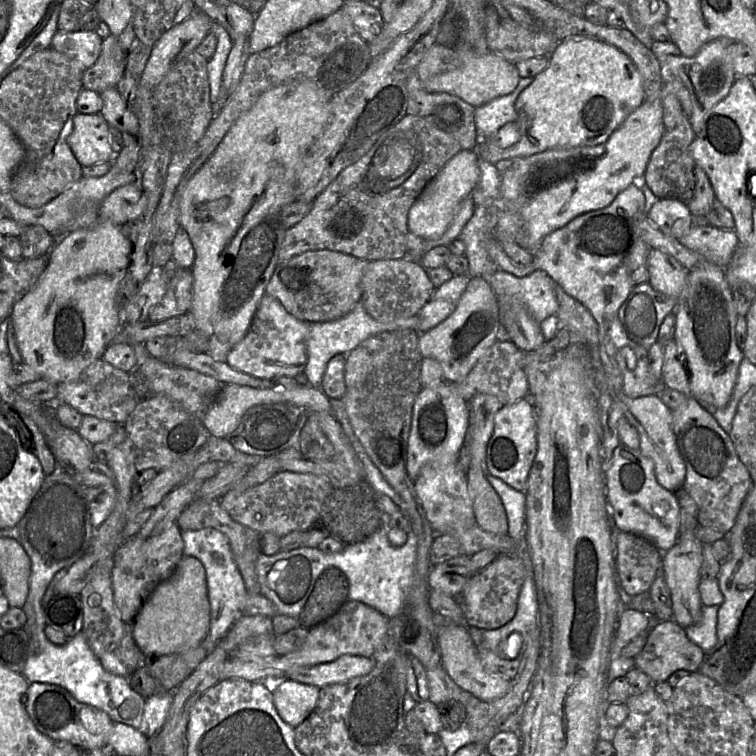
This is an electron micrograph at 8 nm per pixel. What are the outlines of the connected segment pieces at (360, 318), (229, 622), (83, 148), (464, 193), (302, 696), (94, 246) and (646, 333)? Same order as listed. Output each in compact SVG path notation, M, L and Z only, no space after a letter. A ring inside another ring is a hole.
M361 302L344 317L328 322L308 323L306 341L307 362L303 374L307 377L310 386L320 388L324 373L329 361L338 354L348 354L370 336L380 332L396 332L399 330L417 330L419 318L417 315L399 318L390 322L380 322L372 318Z
M214 528L197 531L183 530L181 537L184 544L183 556L196 558L205 570L210 603L210 625L206 642L209 648L214 648L234 623L244 615L248 596L245 583L234 560L230 542L222 532Z
M77 113L67 143L82 167L114 160L109 126L99 114Z
M460 150L428 182L408 212L409 231L423 239L438 239L454 219L461 202L472 194L480 178L480 158L475 150Z
M289 679L278 681L272 692L278 714L293 728L313 712L319 699L318 687Z
M99 220L92 228L79 229L65 234L53 246L48 254L48 264L35 285L26 293L22 294L15 302L9 322L14 329L16 343L22 357L22 363L29 365L40 376L40 378L61 384L76 380L80 374L94 361L101 358L107 347L112 343L114 336L122 325L122 306L119 300L120 286L125 278L130 263L133 245L124 236L121 226L110 221Z
M649 283L634 286L618 311L627 338L649 351L658 341L664 318L674 312L677 301L655 290Z

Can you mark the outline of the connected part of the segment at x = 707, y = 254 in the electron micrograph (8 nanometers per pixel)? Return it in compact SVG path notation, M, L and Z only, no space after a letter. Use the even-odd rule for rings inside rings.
M693 226L679 239L687 248L701 254L707 261L725 268L739 246L734 231L713 226Z

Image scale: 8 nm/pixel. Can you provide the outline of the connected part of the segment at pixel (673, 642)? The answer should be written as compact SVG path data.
M674 620L659 622L647 634L647 641L642 651L634 657L635 667L644 672L653 684L667 682L675 671L696 672L704 659L704 651L687 636L685 629Z

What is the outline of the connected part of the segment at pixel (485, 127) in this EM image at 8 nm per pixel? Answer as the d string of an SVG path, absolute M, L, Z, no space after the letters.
M520 77L513 92L475 108L474 121L479 138L492 137L504 124L516 120L515 101L533 80L533 77Z

